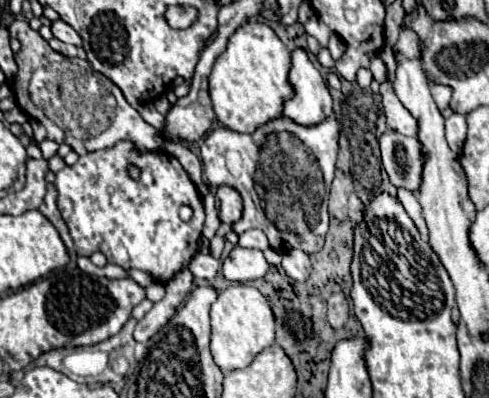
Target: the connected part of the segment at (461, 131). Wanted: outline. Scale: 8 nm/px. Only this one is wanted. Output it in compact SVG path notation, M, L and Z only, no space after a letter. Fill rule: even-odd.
M451 113L451 115L445 119L445 129L447 129L447 143L449 143L451 151L461 153L463 143L465 143L465 135L467 135L465 115L461 115L461 113Z

